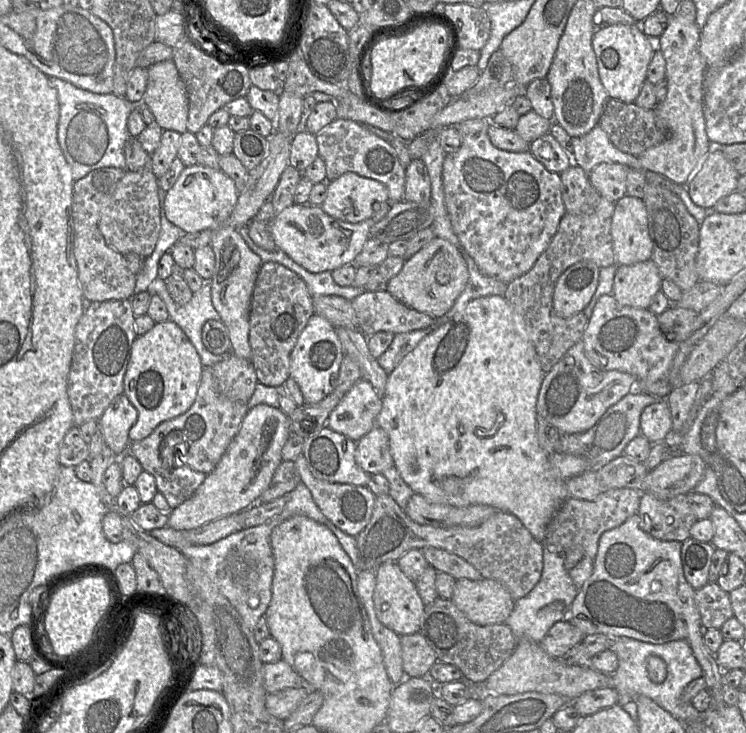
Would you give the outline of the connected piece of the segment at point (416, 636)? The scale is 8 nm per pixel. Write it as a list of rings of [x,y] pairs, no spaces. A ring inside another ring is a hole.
[[[420,632],[400,636],[402,667],[406,677],[426,677],[437,662],[433,649]]]

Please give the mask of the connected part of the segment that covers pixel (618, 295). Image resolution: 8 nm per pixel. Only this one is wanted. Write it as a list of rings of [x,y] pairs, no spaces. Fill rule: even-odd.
[[[652,259],[617,266],[613,296],[622,306],[648,309],[661,289],[662,274]]]

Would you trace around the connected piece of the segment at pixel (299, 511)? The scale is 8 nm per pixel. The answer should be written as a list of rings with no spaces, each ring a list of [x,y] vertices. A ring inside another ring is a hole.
[[[302,481],[292,492],[284,496],[287,496],[287,503],[281,513],[261,525],[243,528],[212,544],[191,544],[184,538],[181,530],[173,529],[167,525],[146,532],[149,532],[149,535],[160,542],[178,549],[187,560],[200,560],[202,570],[216,584],[220,593],[238,611],[247,627],[254,631],[259,618],[265,614],[272,598],[274,557],[270,545],[270,535],[272,530],[286,519],[295,515],[303,515],[323,524],[336,536],[353,565],[357,569],[359,565],[356,537],[343,532],[322,514],[315,504],[311,492]]]

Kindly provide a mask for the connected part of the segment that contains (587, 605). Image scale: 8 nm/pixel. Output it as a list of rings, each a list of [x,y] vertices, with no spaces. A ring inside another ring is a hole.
[[[633,514],[620,526],[602,533],[594,559],[593,572],[578,590],[566,620],[578,627],[584,634],[604,634],[609,637],[629,637],[643,642],[663,644],[685,640],[703,670],[712,709],[728,706],[723,698],[724,670],[718,664],[703,642],[703,626],[695,603],[696,590],[687,582],[681,561],[679,541],[663,541],[654,538],[640,528],[639,515]]]

